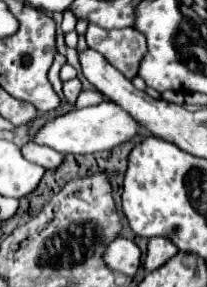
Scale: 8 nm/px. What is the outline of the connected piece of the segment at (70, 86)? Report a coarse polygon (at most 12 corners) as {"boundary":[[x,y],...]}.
{"boundary":[[80,79],[64,83],[66,101],[74,105],[82,91]]}

